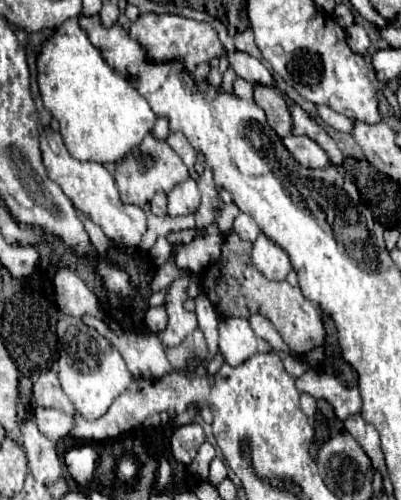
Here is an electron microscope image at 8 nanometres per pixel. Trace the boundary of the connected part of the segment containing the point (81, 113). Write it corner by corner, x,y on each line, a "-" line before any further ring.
68,19
52,31
52,35
42,43
42,51
36,59
36,69
44,109
52,113
52,117
60,123
62,139
70,155
80,161
114,163
122,159
132,147
136,147
156,123
156,115
146,97
142,97
128,79
118,75
106,63
102,51
90,43
86,31
78,25
78,19

